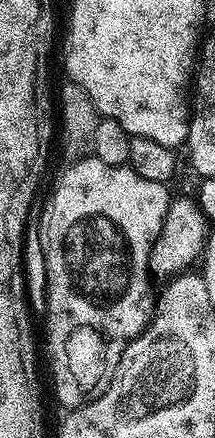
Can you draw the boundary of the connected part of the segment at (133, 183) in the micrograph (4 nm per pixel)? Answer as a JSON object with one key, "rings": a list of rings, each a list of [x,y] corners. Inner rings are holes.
{"rings":[[[88,156],[73,161],[73,167],[71,174],[67,174],[67,178],[63,178],[63,186],[59,186],[55,191],[55,210],[46,214],[45,217],[47,231],[43,234],[43,254],[47,257],[47,346],[55,353],[51,358],[49,373],[57,380],[61,394],[67,400],[89,404],[94,398],[101,396],[101,392],[105,392],[105,388],[109,388],[109,384],[117,372],[117,364],[121,364],[121,356],[125,352],[125,348],[151,321],[153,294],[151,298],[151,288],[147,284],[147,282],[149,283],[147,261],[149,260],[152,239],[146,238],[143,234],[154,236],[161,232],[169,193],[167,194],[168,187],[164,183],[145,180],[145,176],[137,176],[137,172],[132,170],[130,165],[110,166],[97,160],[94,156]]]}

